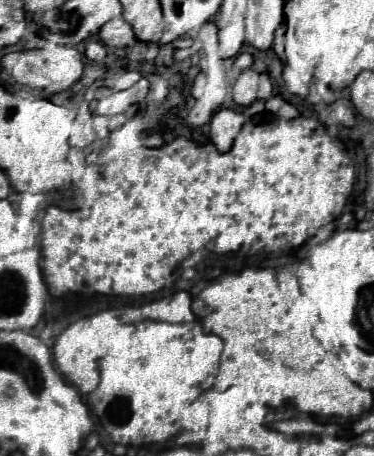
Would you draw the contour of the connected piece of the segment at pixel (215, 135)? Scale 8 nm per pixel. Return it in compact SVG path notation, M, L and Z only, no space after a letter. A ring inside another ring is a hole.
M221 109L211 119L211 131L209 137L215 143L215 147L225 153L231 149L237 133L245 125L245 115L235 109Z

